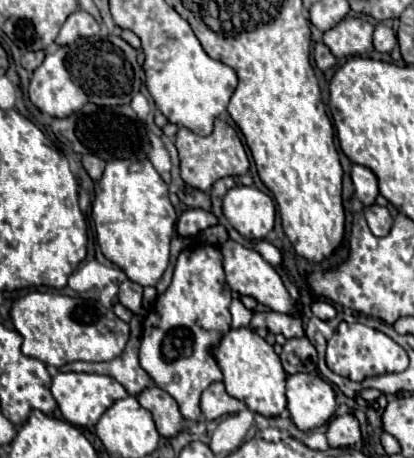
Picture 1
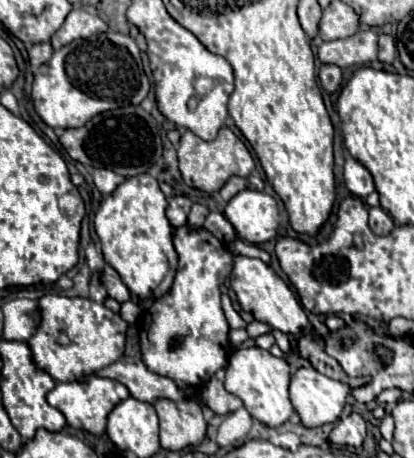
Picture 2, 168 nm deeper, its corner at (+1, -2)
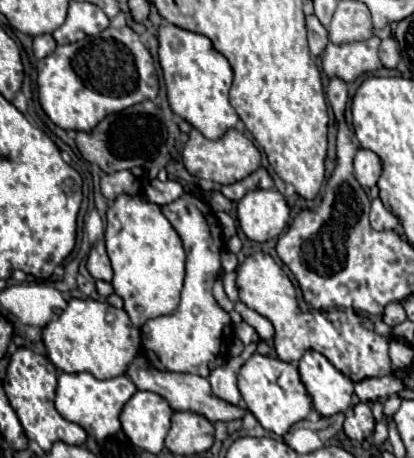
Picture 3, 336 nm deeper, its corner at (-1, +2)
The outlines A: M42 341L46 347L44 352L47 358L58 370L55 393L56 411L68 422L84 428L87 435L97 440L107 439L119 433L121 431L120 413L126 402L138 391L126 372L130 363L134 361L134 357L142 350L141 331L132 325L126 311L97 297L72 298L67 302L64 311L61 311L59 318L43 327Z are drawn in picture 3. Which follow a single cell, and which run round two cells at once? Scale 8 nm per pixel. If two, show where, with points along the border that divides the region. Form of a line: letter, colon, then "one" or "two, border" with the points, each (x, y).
A: two, border (58, 372), (89, 371), (99, 379), (125, 375)

